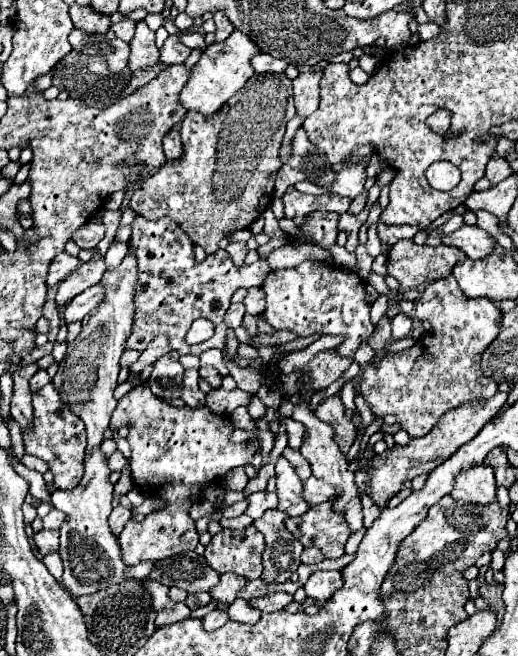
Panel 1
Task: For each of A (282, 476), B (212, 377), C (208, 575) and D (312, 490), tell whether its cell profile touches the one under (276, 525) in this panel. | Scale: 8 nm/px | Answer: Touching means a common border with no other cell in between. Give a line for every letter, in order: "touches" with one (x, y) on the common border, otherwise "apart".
A: touches (282, 511)
B: apart
C: apart
D: apart

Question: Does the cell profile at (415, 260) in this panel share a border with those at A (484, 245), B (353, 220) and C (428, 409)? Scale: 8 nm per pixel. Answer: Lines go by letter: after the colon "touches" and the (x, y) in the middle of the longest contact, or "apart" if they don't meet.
A: touches (455, 247)
B: apart
C: touches (439, 278)

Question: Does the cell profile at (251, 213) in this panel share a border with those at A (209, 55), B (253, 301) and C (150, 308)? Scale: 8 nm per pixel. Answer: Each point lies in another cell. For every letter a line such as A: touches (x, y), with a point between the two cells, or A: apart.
A: touches (224, 102)
B: apart
C: touches (173, 220)

